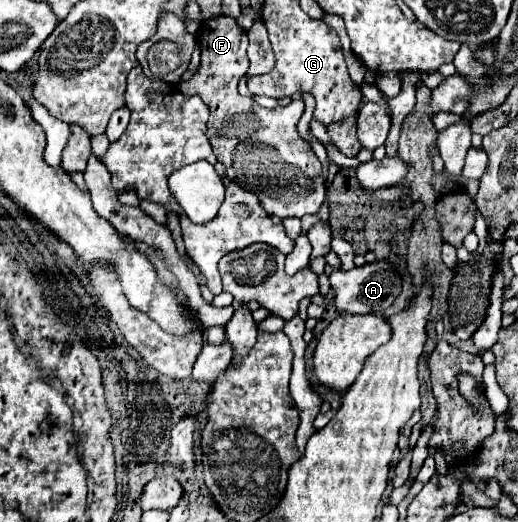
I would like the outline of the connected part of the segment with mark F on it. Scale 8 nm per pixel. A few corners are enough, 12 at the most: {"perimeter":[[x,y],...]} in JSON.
{"perimeter":[[203,20],[201,66],[179,82],[209,106],[229,180],[271,216],[315,214],[321,162],[297,134],[303,102],[237,92],[247,32]]}

